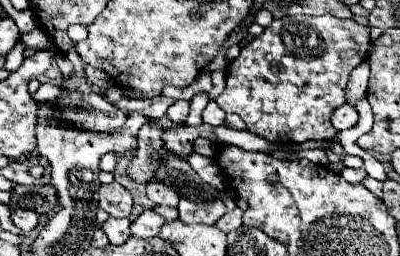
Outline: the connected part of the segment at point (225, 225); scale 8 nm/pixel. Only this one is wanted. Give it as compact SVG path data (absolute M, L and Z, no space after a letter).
M235 209L233 213L225 213L225 215L215 223L215 227L219 227L219 229L225 231L225 233L229 233L229 231L233 231L233 229L237 229L237 227L241 225L241 217L243 217L243 211L241 211L241 209Z

